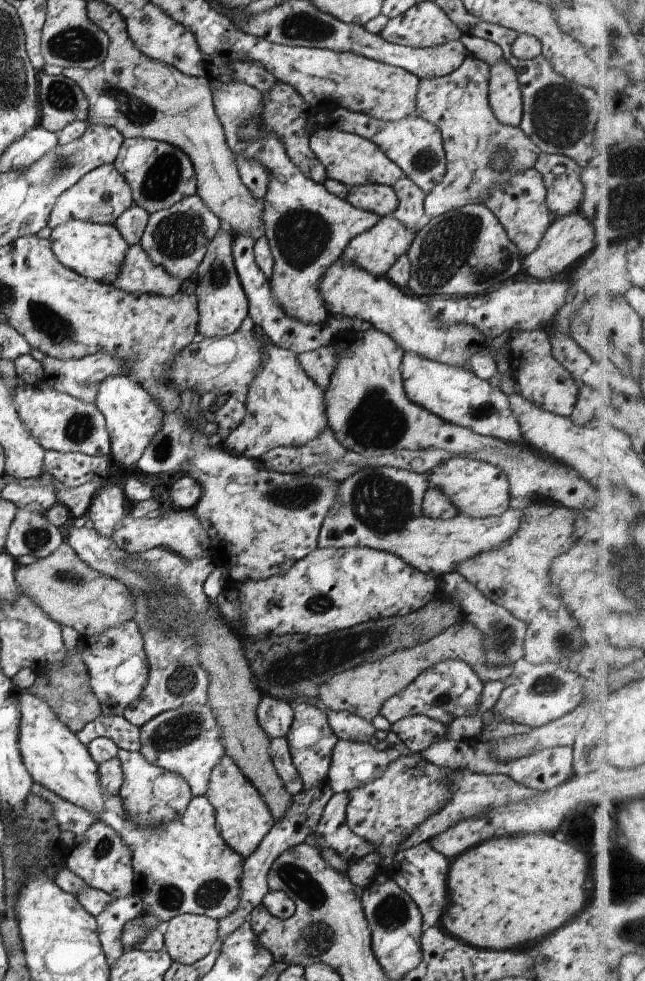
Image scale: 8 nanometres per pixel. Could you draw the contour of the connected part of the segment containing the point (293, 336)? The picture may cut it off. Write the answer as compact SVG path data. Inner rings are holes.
M235 233L234 236L232 258L234 258L234 265L236 266L236 272L238 272L244 293L248 298L249 317L273 344L286 348L286 350L292 350L292 352L296 352L296 355L298 355L300 352L319 350L335 343L337 337L346 330L354 331L358 334L371 328L371 325L367 321L336 314L330 314L330 320L321 321L320 324L316 325L302 324L300 318L296 320L294 316L288 316L284 312L284 308L278 304L277 298L272 298L269 280L256 263L256 258L254 257L255 240L250 234Z

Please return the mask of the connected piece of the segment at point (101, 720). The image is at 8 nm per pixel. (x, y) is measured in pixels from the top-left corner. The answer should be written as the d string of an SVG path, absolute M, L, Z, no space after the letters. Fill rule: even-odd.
M100 715L88 722L76 736L86 746L96 738L105 737L112 740L119 750L139 751L142 748L141 732L140 727L128 722L124 716Z

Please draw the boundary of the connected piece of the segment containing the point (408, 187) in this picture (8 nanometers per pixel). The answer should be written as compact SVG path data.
M405 175L398 178L392 188L398 198L398 208L394 210L392 216L400 220L406 228L418 231L425 221L424 192Z

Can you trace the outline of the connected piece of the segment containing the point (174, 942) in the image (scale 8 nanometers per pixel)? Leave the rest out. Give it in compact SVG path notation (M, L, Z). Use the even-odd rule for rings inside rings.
M185 913L163 926L164 950L173 962L192 965L207 956L216 944L218 921Z

